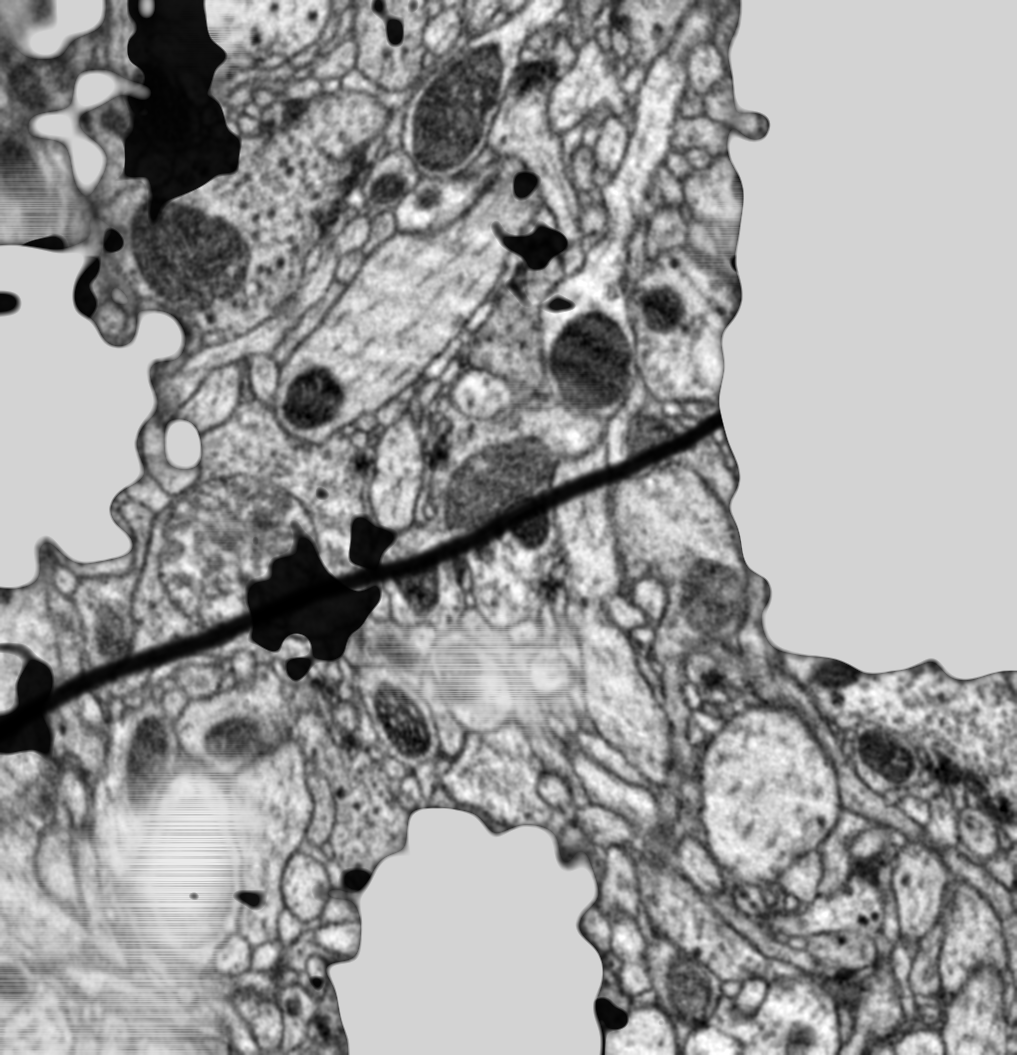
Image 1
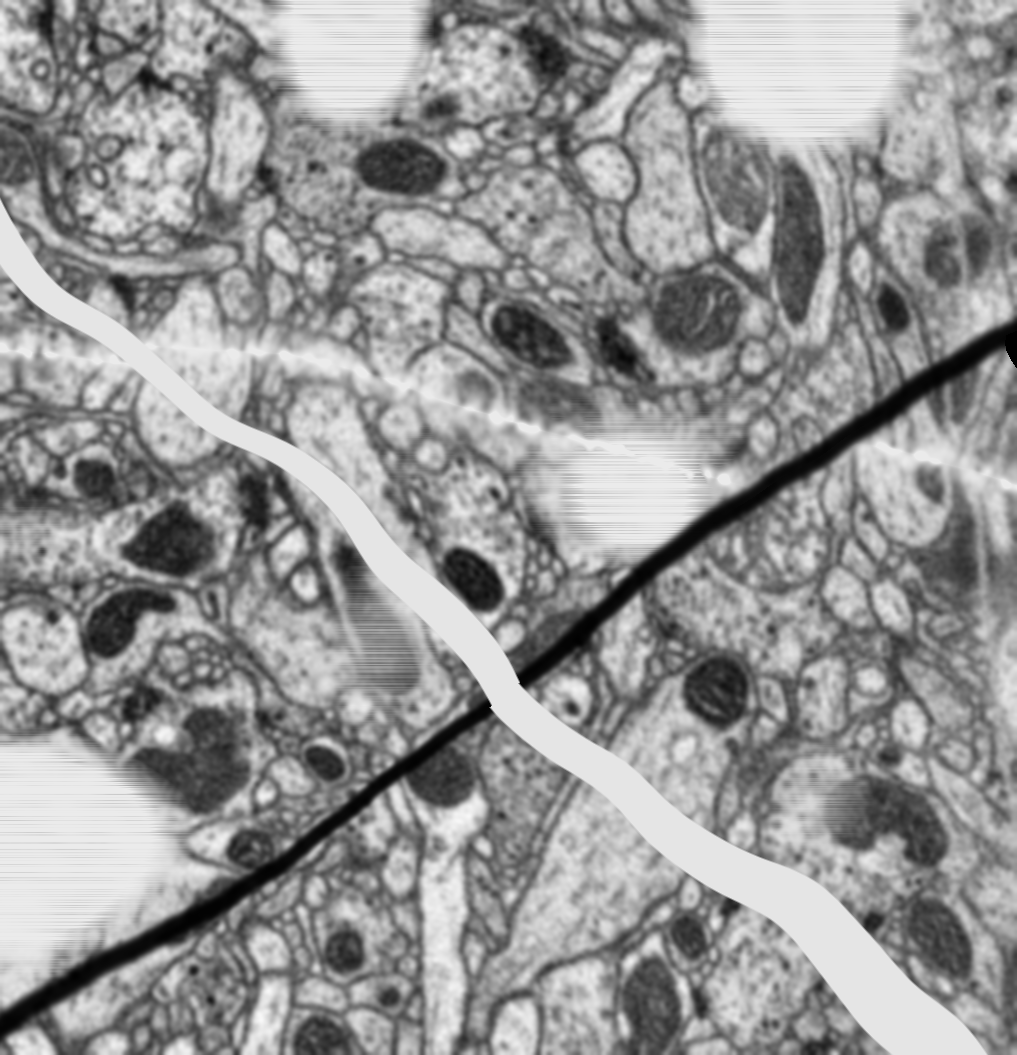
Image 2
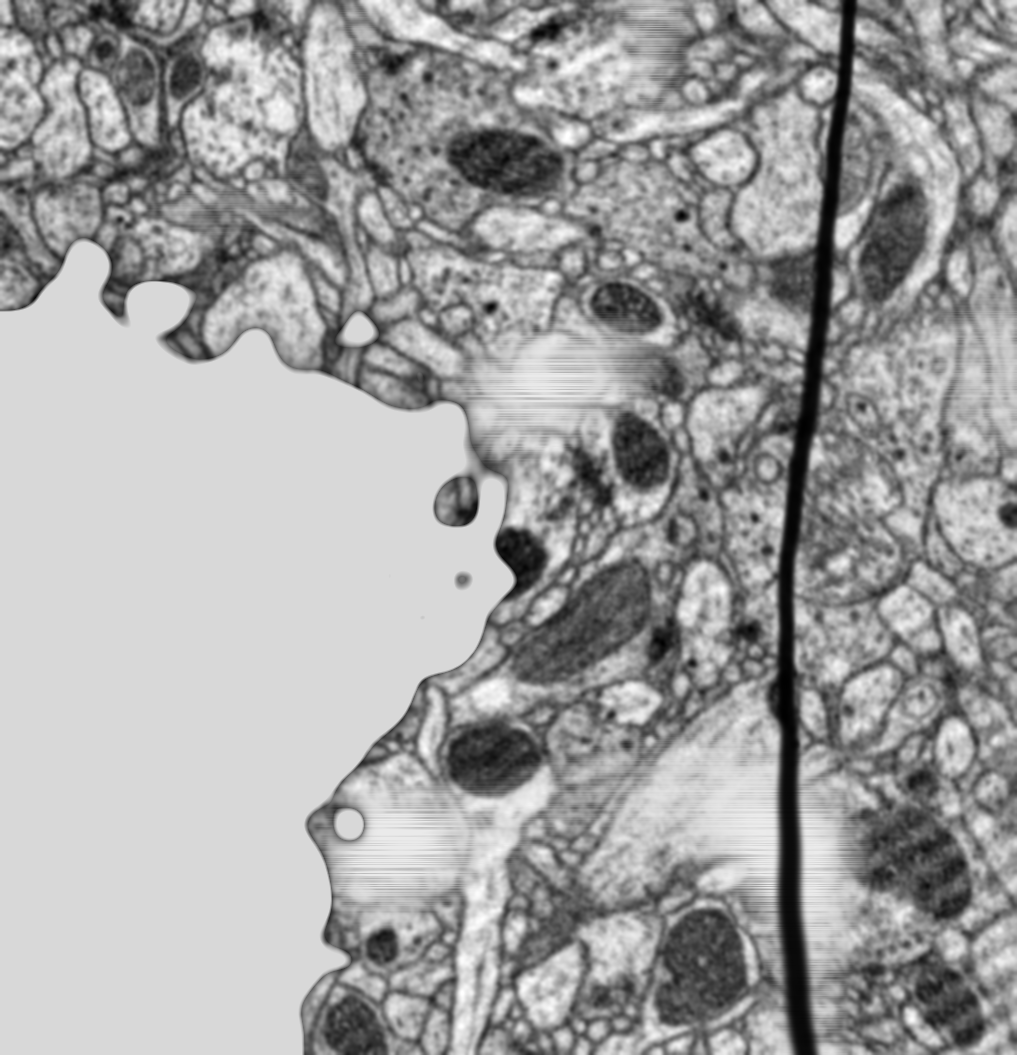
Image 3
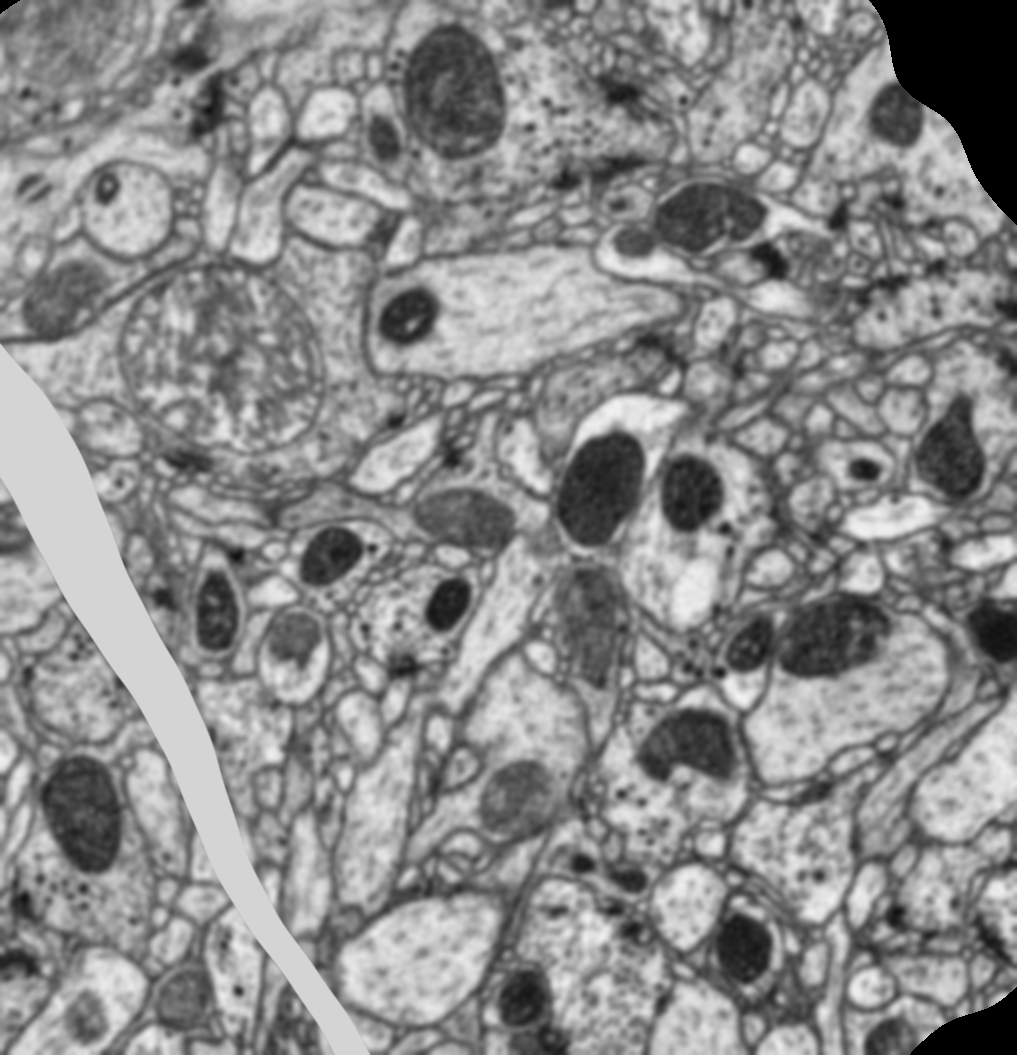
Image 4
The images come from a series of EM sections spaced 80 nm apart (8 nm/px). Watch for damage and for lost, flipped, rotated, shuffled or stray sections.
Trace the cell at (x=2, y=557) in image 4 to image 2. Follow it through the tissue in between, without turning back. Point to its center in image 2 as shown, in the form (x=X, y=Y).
(x=671, y=224)

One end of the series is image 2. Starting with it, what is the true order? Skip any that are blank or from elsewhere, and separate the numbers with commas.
2, 3, 1, 4

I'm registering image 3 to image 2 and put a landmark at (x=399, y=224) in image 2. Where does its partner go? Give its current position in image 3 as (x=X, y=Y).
(x=503, y=223)

